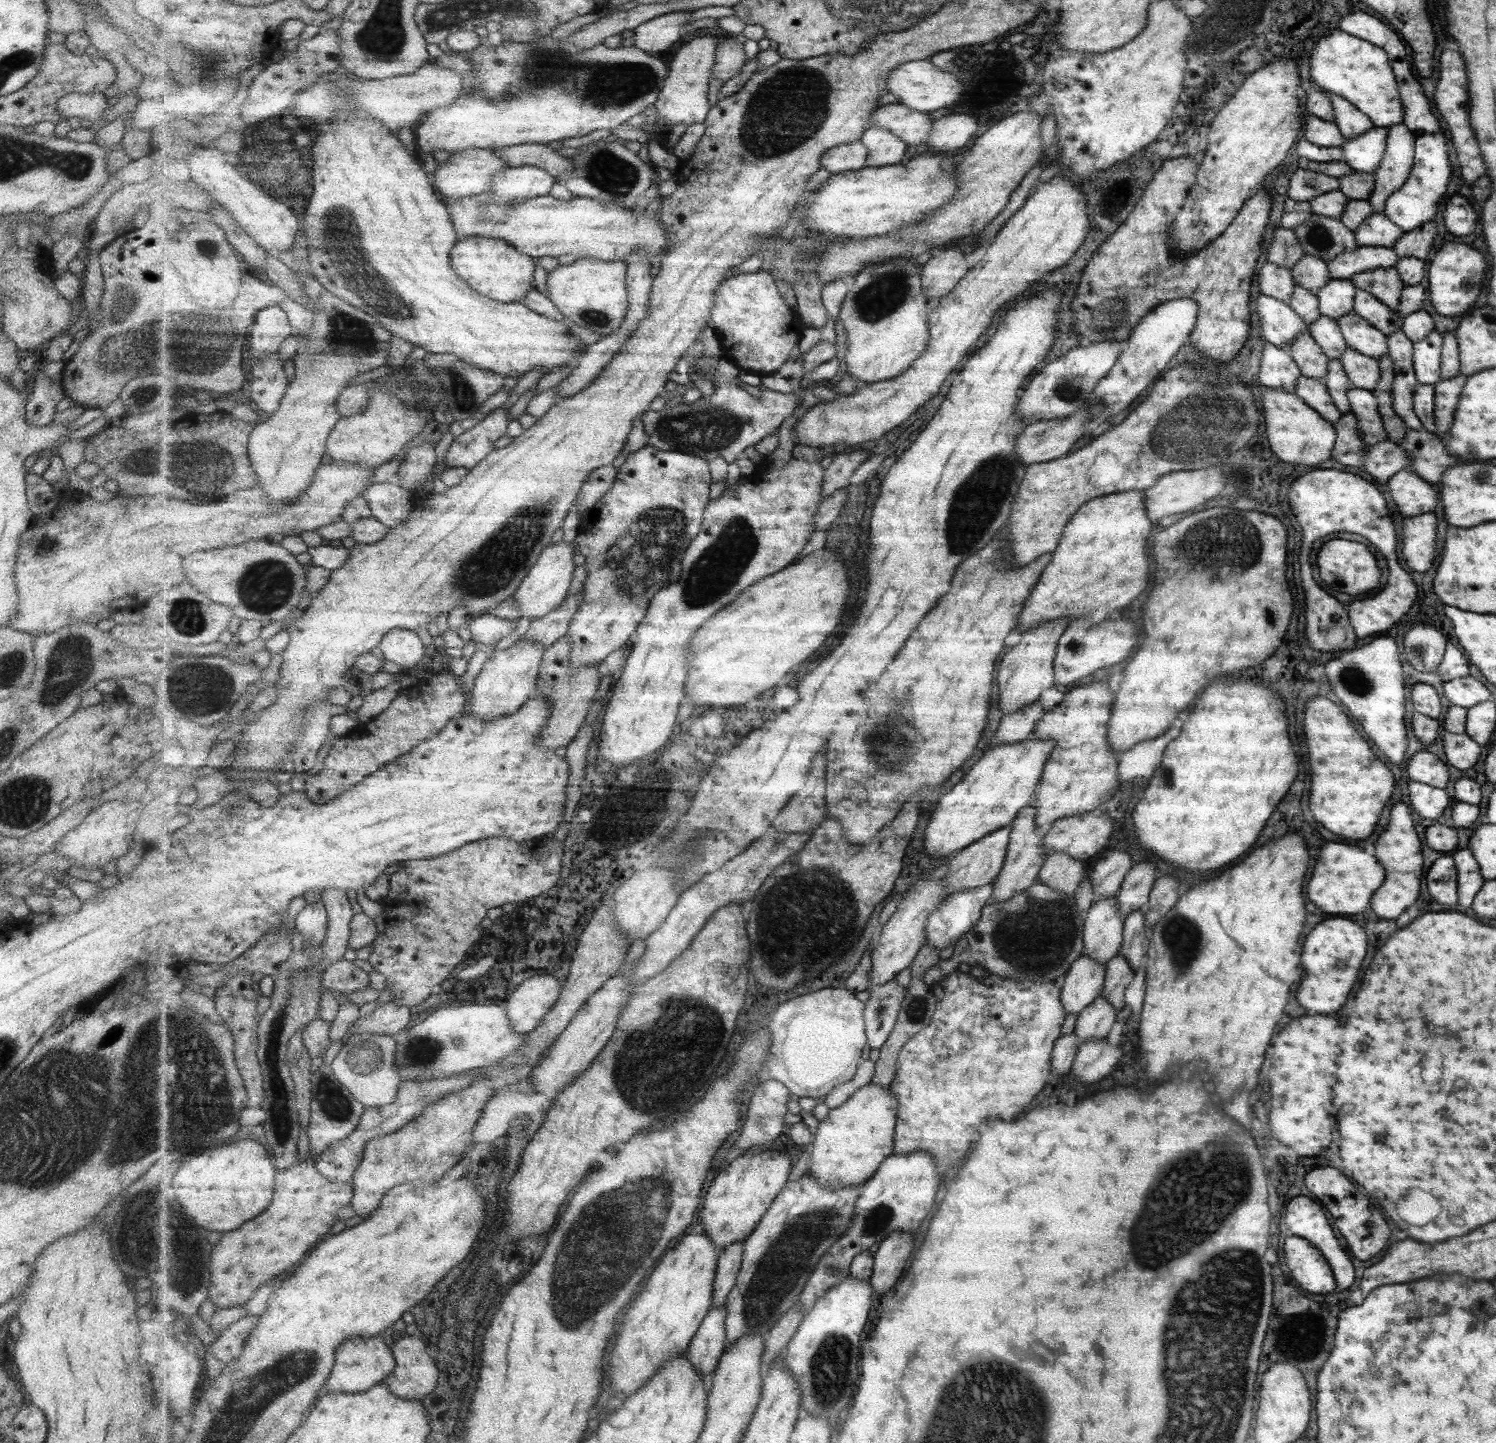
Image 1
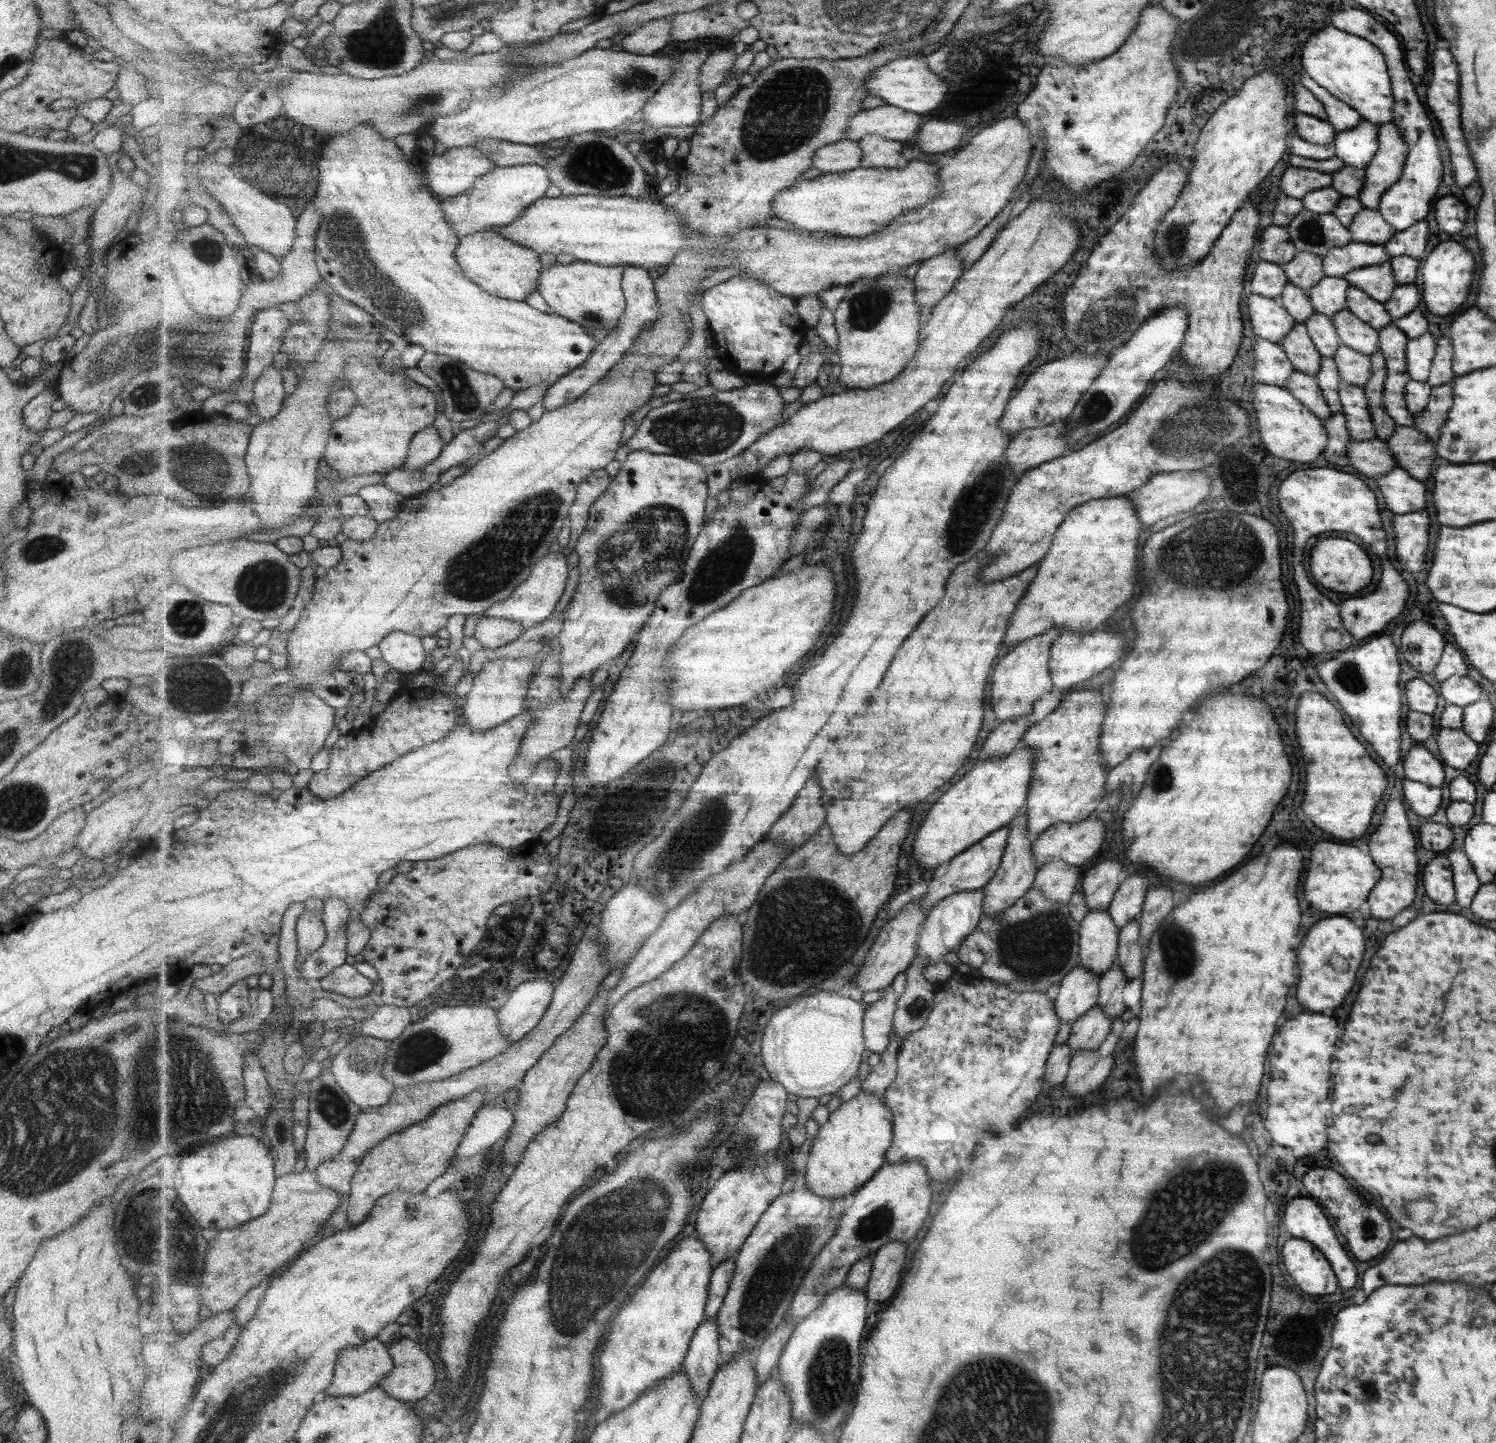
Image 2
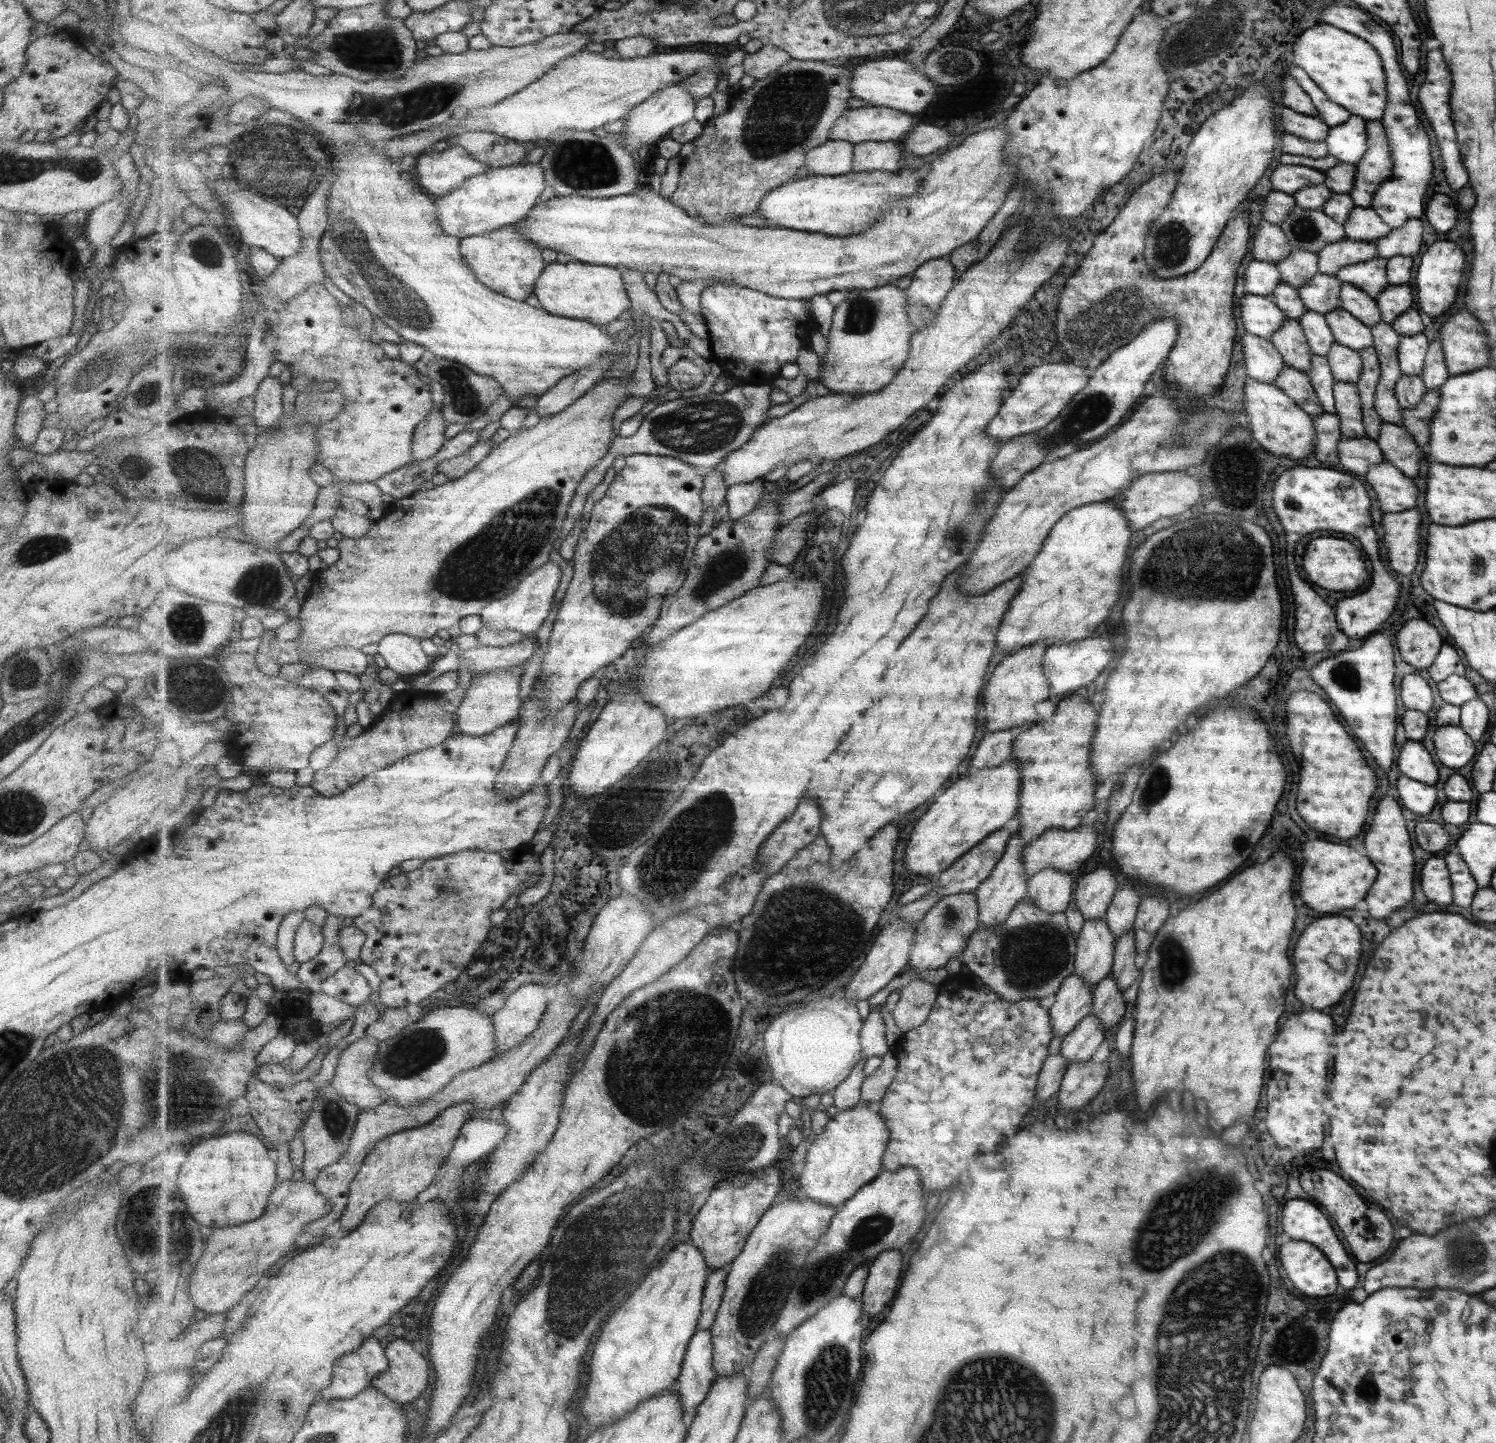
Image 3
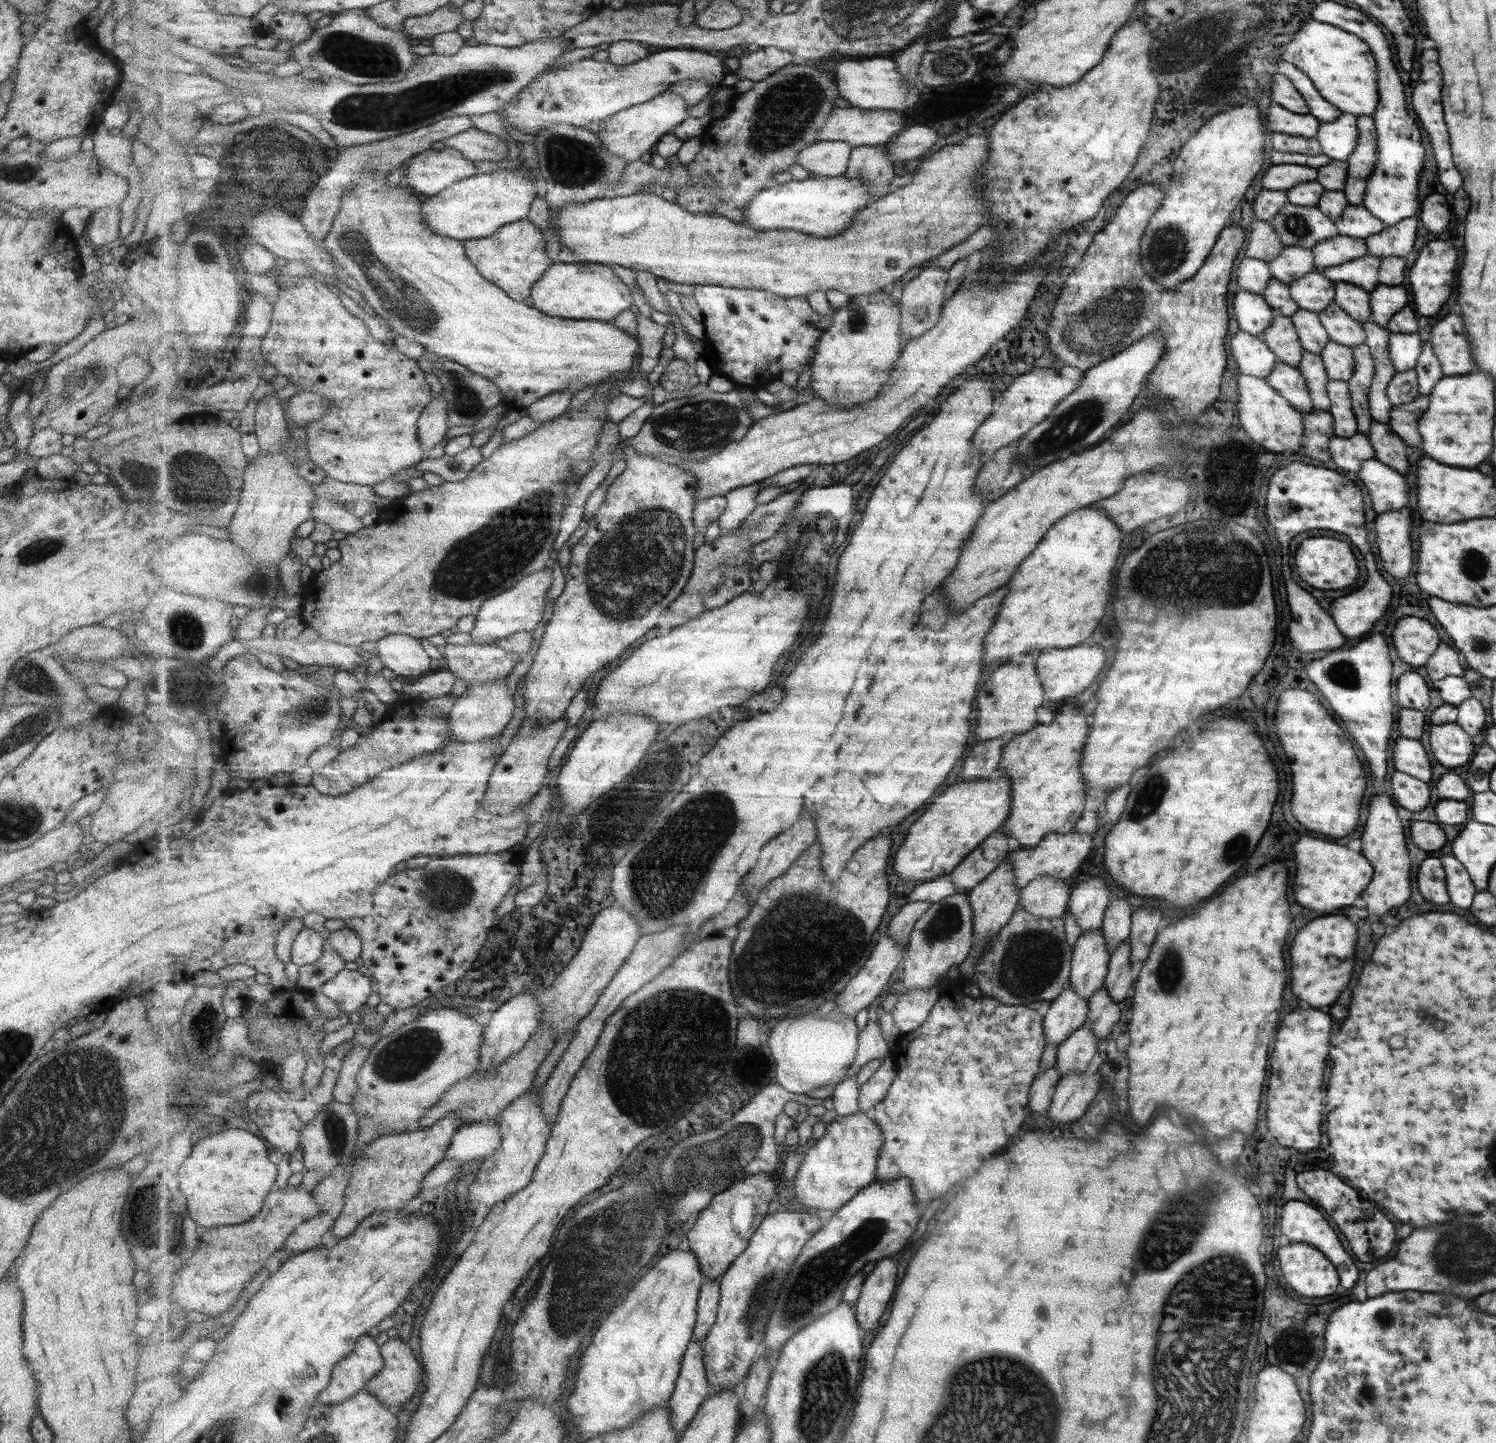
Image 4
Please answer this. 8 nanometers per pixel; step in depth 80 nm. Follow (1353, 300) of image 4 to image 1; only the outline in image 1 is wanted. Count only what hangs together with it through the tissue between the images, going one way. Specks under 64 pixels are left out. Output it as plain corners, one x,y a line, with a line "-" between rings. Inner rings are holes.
1364,290
1354,294
1354,310
1362,319
1376,327
1383,335
1391,335
1402,330
1402,319
1386,303
1379,302
1374,295

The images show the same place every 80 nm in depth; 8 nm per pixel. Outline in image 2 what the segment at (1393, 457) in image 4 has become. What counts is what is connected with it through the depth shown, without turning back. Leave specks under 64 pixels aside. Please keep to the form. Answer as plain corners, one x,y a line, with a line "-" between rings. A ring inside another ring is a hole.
1397,426
1394,433
1385,440
1388,449
1395,457
1397,467
1402,468
1409,476
1418,481
1432,480
1432,469
1441,463
1436,455
1436,444
1423,431
1413,427

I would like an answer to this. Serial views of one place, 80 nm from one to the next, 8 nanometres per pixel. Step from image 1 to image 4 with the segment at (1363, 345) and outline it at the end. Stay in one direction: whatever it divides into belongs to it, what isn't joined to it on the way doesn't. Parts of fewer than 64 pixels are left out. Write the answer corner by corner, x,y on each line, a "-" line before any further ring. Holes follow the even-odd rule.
1334,303
1319,312
1319,318
1331,342
1351,349
1366,341
1363,326

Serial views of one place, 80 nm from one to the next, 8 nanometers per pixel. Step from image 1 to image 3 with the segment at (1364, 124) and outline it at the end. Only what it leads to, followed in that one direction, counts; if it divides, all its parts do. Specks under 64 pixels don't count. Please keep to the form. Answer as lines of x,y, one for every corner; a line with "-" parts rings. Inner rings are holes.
1291,66
1287,76
1293,78
1297,82
1297,86
1301,87
1303,92
1309,96
1311,104
1317,112
1317,117
1328,127
1343,125
1352,116
1349,111
1343,110
1339,104
1331,102
1331,99
1321,92
1322,89
1309,78
1301,67

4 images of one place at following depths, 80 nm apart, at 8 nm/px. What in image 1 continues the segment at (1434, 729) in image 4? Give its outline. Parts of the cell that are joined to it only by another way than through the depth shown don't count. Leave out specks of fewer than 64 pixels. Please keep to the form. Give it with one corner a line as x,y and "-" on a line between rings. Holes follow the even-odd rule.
1446,732
1442,743
1445,760
1457,770
1469,770
1479,759
1480,746
1473,742
1466,733

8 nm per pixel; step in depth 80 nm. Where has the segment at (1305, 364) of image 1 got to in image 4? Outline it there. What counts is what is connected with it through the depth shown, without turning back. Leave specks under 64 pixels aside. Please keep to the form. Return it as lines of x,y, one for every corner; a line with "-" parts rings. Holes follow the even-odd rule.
1275,312
1272,324
1260,337
1276,354
1278,362
1298,367
1304,356
1304,348
1299,343
1298,332
1291,318

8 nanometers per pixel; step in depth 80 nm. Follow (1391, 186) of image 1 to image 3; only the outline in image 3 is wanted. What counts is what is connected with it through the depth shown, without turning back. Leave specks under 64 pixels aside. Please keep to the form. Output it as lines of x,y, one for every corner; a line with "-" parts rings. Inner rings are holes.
1367,121
1365,130
1368,147
1355,164
1353,191
1348,195
1357,207
1370,207
1379,183
1385,179
1389,180
1393,173
1390,143
1386,131
1383,130
1383,124
1379,121

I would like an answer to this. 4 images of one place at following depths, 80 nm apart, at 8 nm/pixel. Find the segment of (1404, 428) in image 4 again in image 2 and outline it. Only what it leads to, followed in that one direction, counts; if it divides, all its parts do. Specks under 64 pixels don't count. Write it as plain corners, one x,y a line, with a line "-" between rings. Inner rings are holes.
1446,382
1430,387
1428,405
1423,412
1413,414
1414,426
1418,431
1423,431
1433,442
1440,435
1440,428
1446,422
1446,416
1452,407
1452,384

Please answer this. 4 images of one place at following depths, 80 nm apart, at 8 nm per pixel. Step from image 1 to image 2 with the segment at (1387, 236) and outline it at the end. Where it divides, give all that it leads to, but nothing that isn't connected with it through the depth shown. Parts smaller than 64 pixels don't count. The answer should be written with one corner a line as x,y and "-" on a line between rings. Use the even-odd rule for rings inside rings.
1363,207
1347,227
1351,238
1363,244
1382,245
1390,240
1396,230
1383,220
1379,211

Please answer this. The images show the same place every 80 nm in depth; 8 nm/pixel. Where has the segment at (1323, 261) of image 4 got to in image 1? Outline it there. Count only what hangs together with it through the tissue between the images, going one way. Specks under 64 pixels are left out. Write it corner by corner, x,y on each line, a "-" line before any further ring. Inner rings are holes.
1356,246
1327,262
1331,279
1350,280
1355,273
1378,268
1391,268
1398,261
1393,249
1381,246

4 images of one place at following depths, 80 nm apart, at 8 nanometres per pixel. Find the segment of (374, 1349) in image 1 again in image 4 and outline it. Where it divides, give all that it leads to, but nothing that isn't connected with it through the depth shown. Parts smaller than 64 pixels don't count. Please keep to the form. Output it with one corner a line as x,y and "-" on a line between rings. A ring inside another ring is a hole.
361,1337
354,1352
334,1368
332,1383
318,1396
319,1402
330,1405
353,1398
385,1365
382,1348
375,1342
375,1337

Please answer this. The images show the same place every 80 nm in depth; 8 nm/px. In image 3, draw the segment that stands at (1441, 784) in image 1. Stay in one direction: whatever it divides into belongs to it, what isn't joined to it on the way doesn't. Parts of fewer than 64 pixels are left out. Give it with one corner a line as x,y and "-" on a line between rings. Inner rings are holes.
1402,740
1398,765
1402,775
1415,782
1427,786
1433,786
1437,782
1437,768
1420,741

